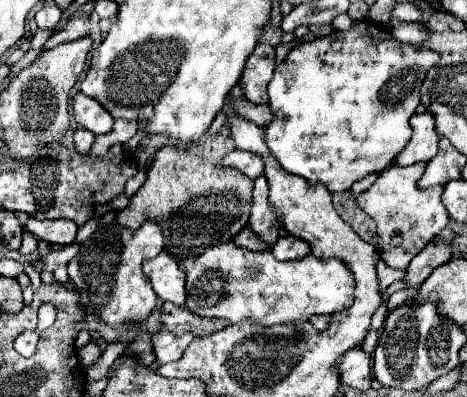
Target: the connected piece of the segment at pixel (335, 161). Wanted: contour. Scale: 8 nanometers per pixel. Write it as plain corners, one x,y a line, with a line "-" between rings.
357,21
351,29
347,31
333,31
331,35
325,35
325,37
315,37
313,41
307,41
307,43
301,43
297,47
293,47
289,51
289,55
285,57
285,61
281,65
277,65
275,69
275,75
267,87
267,93
269,93
269,107
271,107
271,113
273,113
273,119
267,127
263,127
263,133
265,133
265,143
269,145
271,153
277,157
277,161
281,163
281,167
291,173
291,175
299,175
299,177
305,177
309,183
317,183
321,181
331,193
335,191
343,191
343,189
349,189
355,181
359,181
361,177
369,175
369,173
377,173
377,171
383,171
401,151
403,147
407,145
407,141
411,139
411,123
409,119
415,115
417,111
417,105
421,103
419,101
419,89
421,89
421,83
423,83
423,77
427,75
427,71
439,61
439,53
431,53
431,49
419,49
415,45
409,45
409,43
401,43
397,41
385,27
379,27
371,21

